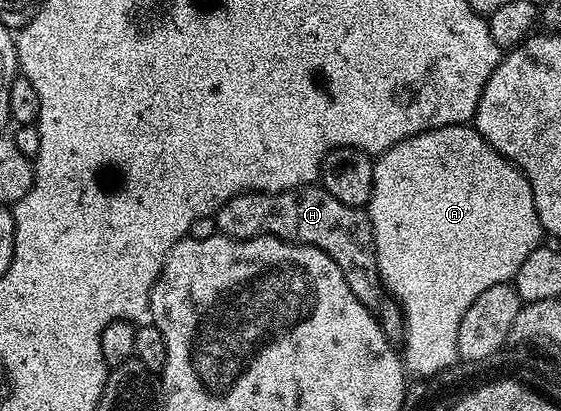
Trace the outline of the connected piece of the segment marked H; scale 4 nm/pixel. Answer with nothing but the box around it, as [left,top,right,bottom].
[215,184,405,340]

